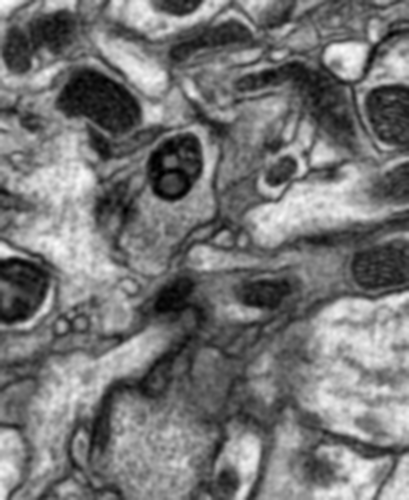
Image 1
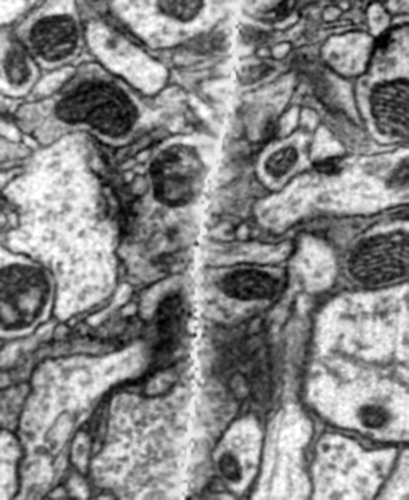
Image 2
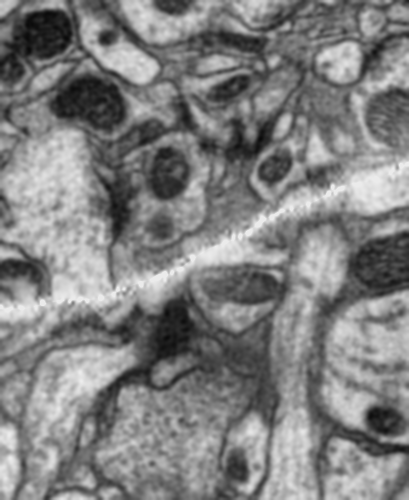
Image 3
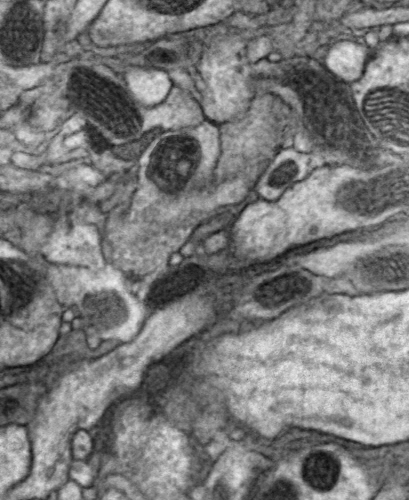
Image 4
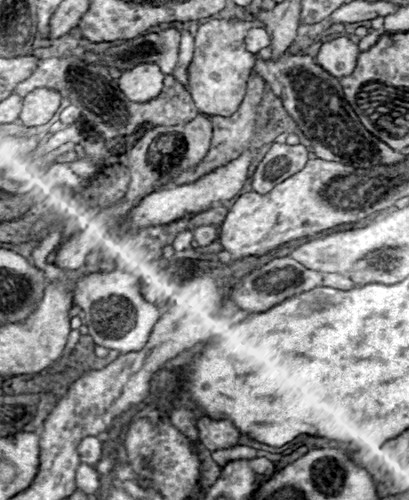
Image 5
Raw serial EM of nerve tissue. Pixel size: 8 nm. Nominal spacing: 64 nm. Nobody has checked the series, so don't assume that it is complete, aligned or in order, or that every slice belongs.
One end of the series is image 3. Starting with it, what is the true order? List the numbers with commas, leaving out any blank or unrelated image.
3, 2, 1, 4, 5

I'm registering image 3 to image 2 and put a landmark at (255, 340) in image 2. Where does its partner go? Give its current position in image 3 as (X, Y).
(262, 344)

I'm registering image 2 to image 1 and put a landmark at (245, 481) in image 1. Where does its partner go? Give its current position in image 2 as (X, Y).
(245, 475)

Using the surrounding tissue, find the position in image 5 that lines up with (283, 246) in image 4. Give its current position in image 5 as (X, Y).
(275, 239)

